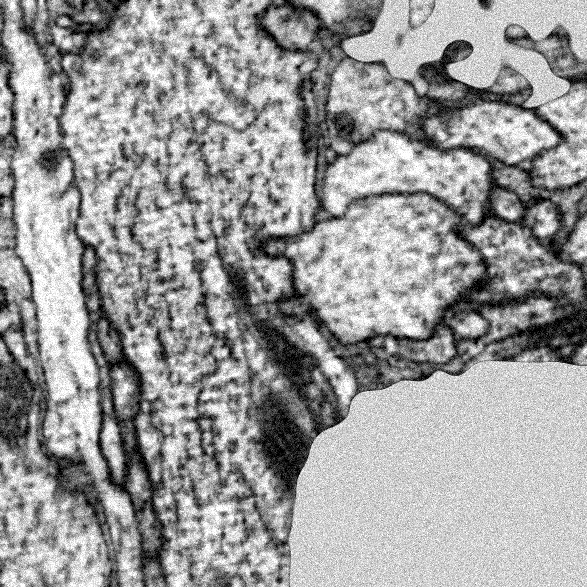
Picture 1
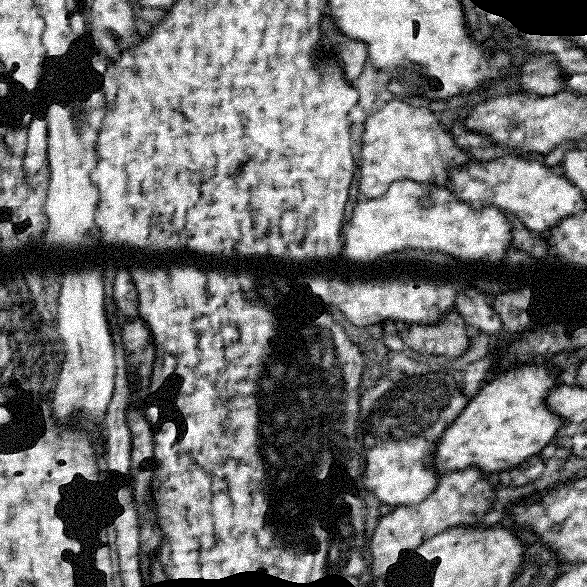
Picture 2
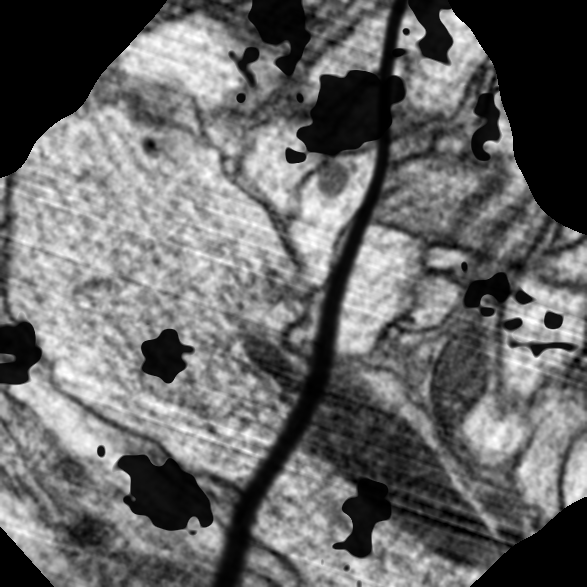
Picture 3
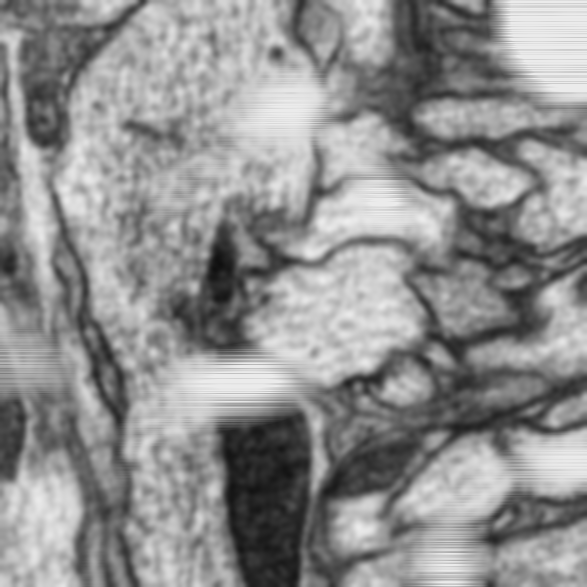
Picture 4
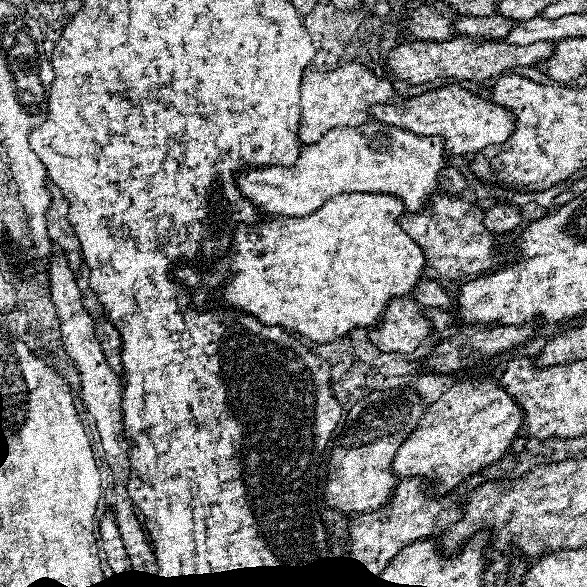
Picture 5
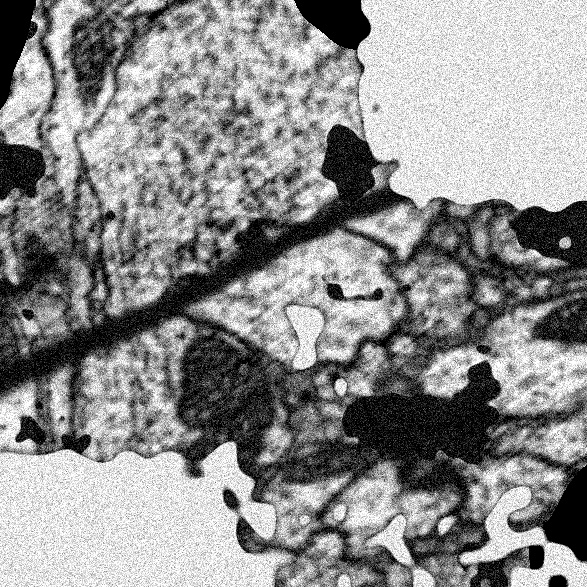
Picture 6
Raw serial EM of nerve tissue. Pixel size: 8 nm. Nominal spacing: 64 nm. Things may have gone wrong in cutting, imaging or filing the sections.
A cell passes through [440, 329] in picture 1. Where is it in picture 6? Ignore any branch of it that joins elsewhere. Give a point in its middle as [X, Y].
[362, 378]

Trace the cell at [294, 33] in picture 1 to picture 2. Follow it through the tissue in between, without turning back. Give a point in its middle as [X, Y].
[353, 53]

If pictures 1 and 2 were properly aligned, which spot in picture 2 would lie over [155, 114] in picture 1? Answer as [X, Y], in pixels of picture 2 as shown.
[191, 141]

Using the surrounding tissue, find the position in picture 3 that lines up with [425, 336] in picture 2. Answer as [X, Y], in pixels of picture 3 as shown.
[427, 312]

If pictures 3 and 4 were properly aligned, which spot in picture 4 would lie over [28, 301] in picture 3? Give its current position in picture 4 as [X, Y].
[87, 101]

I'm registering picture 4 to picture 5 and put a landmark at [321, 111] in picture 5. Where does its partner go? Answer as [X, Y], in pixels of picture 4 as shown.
[334, 159]

